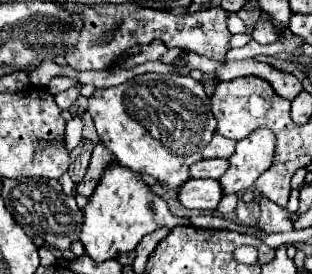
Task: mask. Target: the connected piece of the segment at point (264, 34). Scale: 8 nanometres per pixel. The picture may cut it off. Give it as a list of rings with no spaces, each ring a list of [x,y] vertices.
[[[258,22],[252,32],[252,38],[258,44],[274,44],[276,40],[280,40],[280,34],[278,34],[276,26],[272,26],[272,22]]]

